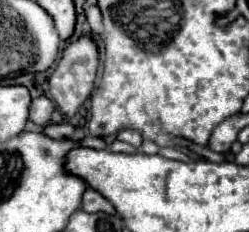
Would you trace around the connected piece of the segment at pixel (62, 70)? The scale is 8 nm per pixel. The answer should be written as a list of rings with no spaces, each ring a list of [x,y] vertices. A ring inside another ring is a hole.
[[[82,35],[78,41],[70,43],[60,61],[56,63],[56,69],[52,71],[48,83],[50,83],[50,93],[54,97],[54,103],[58,105],[58,109],[66,115],[66,117],[74,117],[78,113],[78,109],[82,107],[82,103],[90,97],[92,89],[94,89],[94,79],[96,79],[96,71],[98,71],[98,47],[94,45],[94,41],[90,39],[90,35]]]

